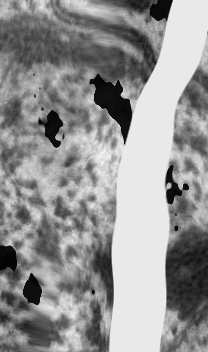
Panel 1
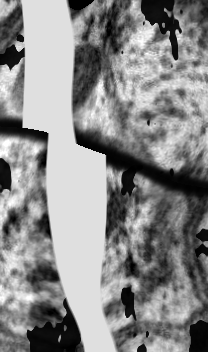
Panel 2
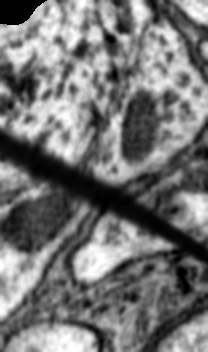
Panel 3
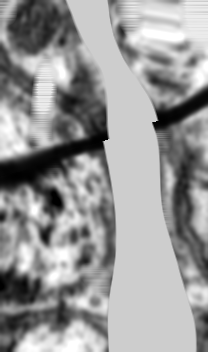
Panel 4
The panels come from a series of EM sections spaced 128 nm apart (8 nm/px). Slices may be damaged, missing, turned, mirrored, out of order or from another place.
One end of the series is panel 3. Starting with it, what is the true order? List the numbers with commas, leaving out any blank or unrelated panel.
3, 2, 4, 1

